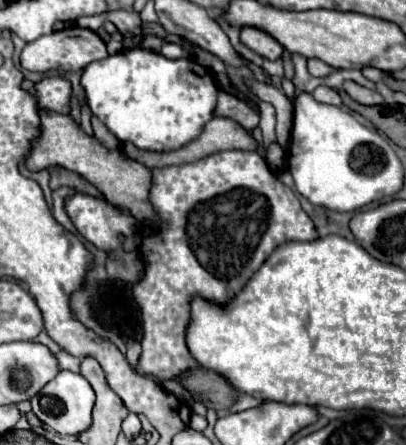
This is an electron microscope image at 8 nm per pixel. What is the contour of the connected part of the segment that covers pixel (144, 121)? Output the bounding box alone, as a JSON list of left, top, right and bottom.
[81,49,217,151]

